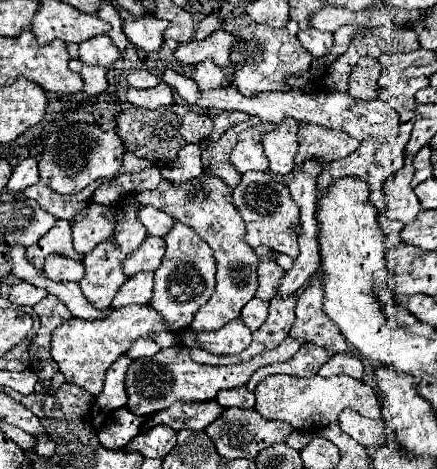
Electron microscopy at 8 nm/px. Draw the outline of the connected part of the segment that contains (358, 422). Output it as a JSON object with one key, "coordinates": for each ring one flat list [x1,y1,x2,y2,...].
{"coordinates":[[345,408,339,414,339,426,345,434,349,434,353,440,357,440,365,448,379,448,385,442,383,420,365,418,351,408]]}

